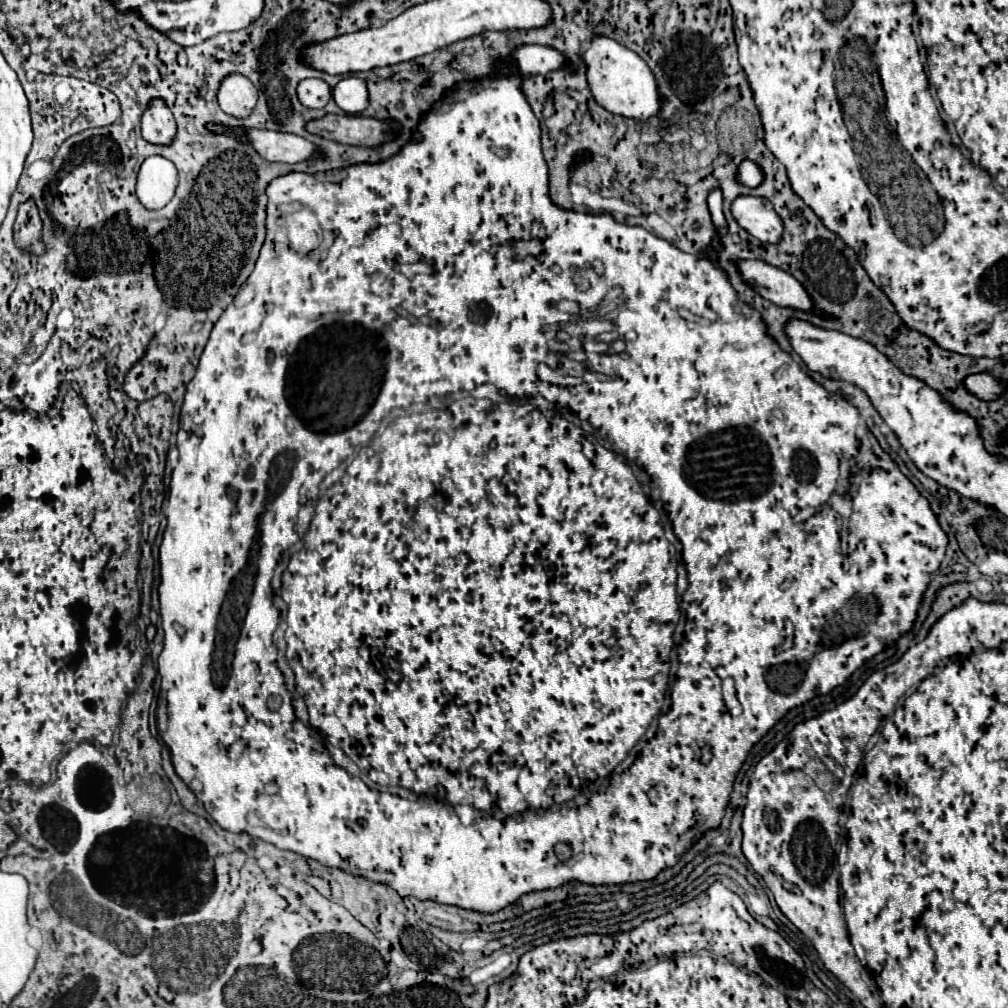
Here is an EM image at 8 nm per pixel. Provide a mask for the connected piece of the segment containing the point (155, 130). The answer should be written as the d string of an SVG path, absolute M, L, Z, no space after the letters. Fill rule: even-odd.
M153 98L141 116L141 134L151 144L169 144L175 138L177 126L163 98Z

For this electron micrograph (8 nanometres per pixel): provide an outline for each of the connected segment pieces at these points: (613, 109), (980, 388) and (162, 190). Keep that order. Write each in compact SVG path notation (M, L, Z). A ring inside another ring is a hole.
M593 36L589 48L581 54L581 58L587 66L585 76L587 76L589 90L599 106L609 110L611 114L619 114L635 120L647 120L659 112L661 98L657 94L655 76L633 50L625 48L613 38Z
M977 374L977 376L969 376L967 378L967 388L971 394L975 394L977 398L983 400L995 400L1003 390L1003 382L999 382L995 376L991 374Z
M149 156L139 168L135 194L147 210L159 210L173 198L177 182L177 168L171 160L163 156Z

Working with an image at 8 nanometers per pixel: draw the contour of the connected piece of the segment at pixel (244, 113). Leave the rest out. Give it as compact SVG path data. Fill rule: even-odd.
M229 74L219 86L217 100L223 112L235 118L247 118L257 104L257 90L243 74Z

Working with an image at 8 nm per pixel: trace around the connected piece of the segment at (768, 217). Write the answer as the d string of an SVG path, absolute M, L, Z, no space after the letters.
M739 196L731 202L731 214L737 224L761 242L779 242L783 234L783 222L773 206L757 196Z

